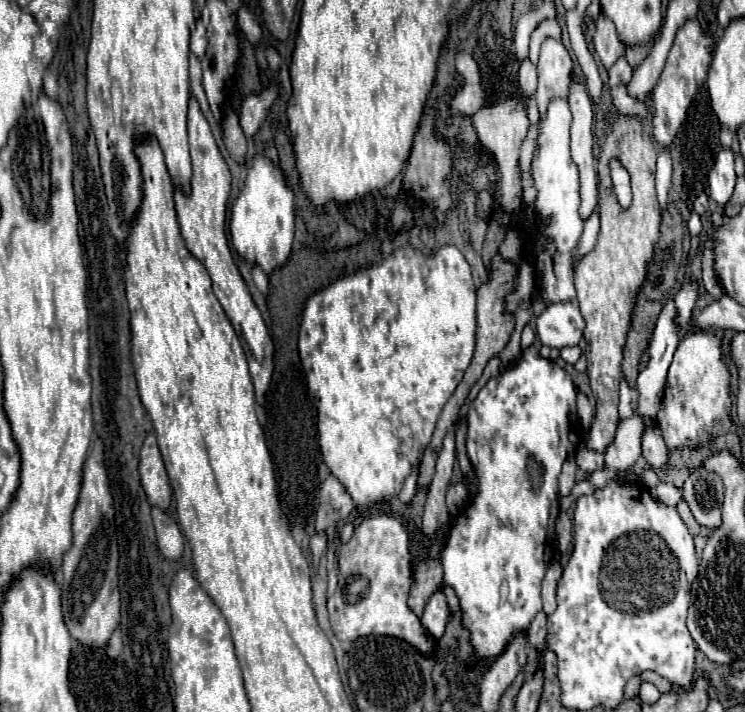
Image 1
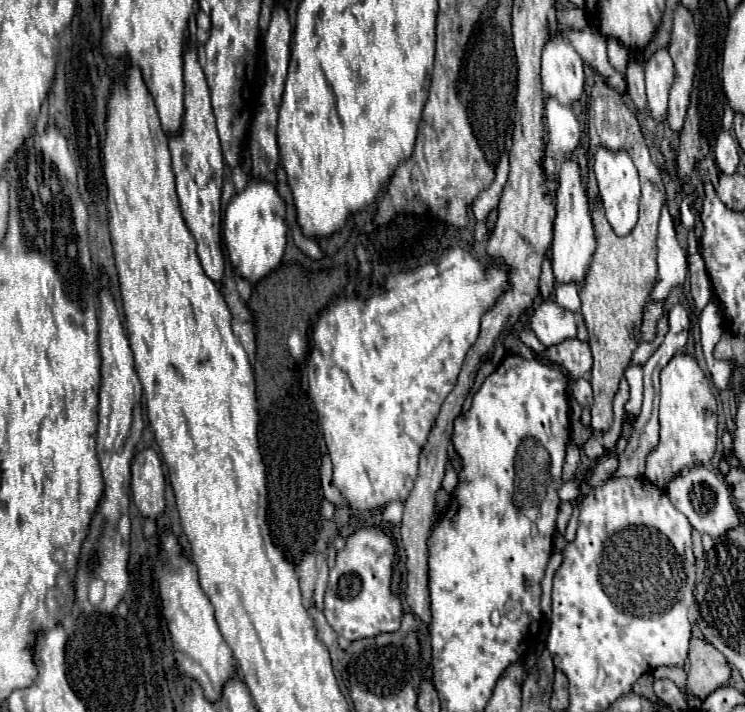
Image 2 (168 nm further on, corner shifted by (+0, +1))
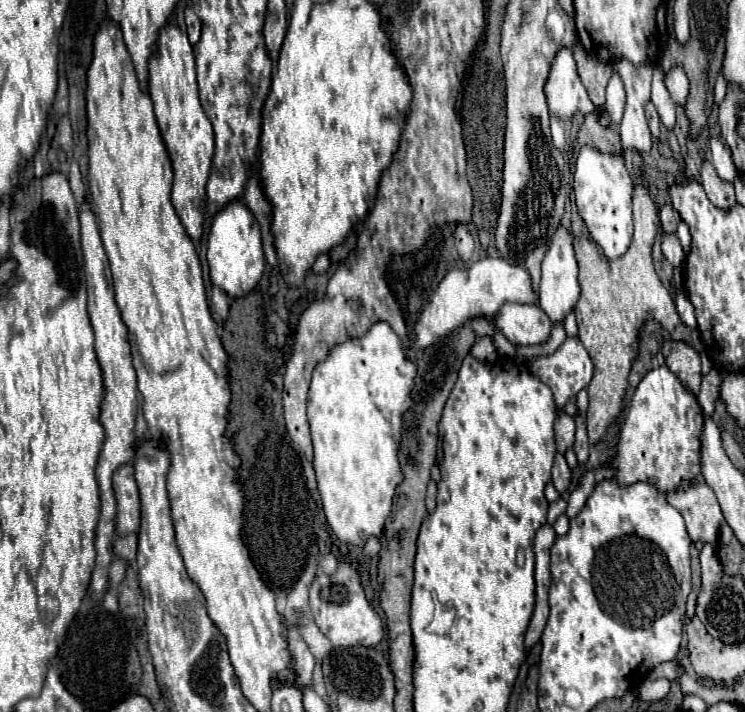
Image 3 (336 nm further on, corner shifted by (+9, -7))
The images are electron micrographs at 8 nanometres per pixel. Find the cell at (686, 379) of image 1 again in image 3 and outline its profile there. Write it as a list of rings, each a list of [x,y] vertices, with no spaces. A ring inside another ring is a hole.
[[[667,366],[647,372],[647,376],[639,382],[633,394],[631,408],[621,426],[619,448],[613,460],[613,466],[617,468],[615,478],[621,482],[621,486],[629,486],[635,482],[647,482],[647,484],[653,484],[663,494],[669,490],[675,490],[683,480],[695,480],[701,474],[701,466],[699,466],[701,430],[703,430],[703,410],[697,398],[681,384],[681,380]]]

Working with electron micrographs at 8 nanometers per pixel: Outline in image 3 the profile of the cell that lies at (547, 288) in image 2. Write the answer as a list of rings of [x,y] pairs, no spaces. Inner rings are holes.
[[[537,248],[529,254],[525,266],[531,274],[531,284],[533,284],[533,292],[537,294],[537,288],[539,288],[539,274],[541,274],[541,260],[543,260],[543,254],[545,254],[545,248]]]

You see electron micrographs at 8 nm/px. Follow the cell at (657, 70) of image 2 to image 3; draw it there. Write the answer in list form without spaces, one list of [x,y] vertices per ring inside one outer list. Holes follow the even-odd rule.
[[[671,68],[667,74],[665,74],[665,86],[671,94],[671,100],[675,104],[685,104],[685,98],[689,94],[689,80],[685,78],[685,72],[681,68]]]

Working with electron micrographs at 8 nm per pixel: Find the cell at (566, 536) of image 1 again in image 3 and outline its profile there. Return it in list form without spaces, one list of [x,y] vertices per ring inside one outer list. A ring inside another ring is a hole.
[[[559,498],[557,502],[553,502],[551,506],[549,506],[549,514],[547,514],[547,524],[549,526],[553,526],[555,524],[555,520],[561,516],[561,514],[565,514],[565,508],[567,508],[567,502],[563,500],[563,498]]]

